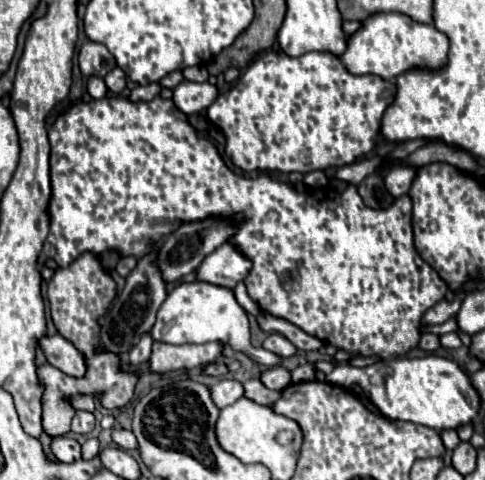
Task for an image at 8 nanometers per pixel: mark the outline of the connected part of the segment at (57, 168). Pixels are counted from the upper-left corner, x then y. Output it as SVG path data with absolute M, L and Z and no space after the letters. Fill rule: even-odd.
M104 97L98 101L90 103L76 103L72 105L66 113L62 113L54 125L48 131L48 139L52 145L52 157L50 157L50 201L48 201L48 215L50 215L50 233L44 243L44 249L38 257L38 265L44 265L46 259L54 259L58 267L68 267L78 255L82 253L92 253L96 257L102 255L102 251L118 251L120 255L134 255L136 259L142 259L148 255L160 239L176 231L182 223L188 221L204 221L208 217L220 217L228 219L236 225L236 233L230 237L230 243L252 261L252 271L244 279L248 295L260 305L264 313L270 313L274 317L286 319L300 327L302 331L328 341L330 345L350 351L350 353L360 353L360 355L380 355L382 359L398 357L404 355L406 351L414 349L420 339L420 319L422 315L440 299L446 295L446 283L440 279L440 275L418 255L414 247L414 237L412 237L412 199L408 195L402 195L400 199L394 201L388 209L374 211L362 203L362 197L358 195L358 189L354 185L348 185L344 189L344 205L342 205L342 195L332 189L332 187L294 187L288 181L278 181L274 175L258 175L254 179L246 179L244 175L236 175L230 167L226 167L224 159L220 157L218 149L206 139L200 137L198 131L190 125L188 115L178 111L172 99L162 99L154 97L152 101L130 101L126 97Z

